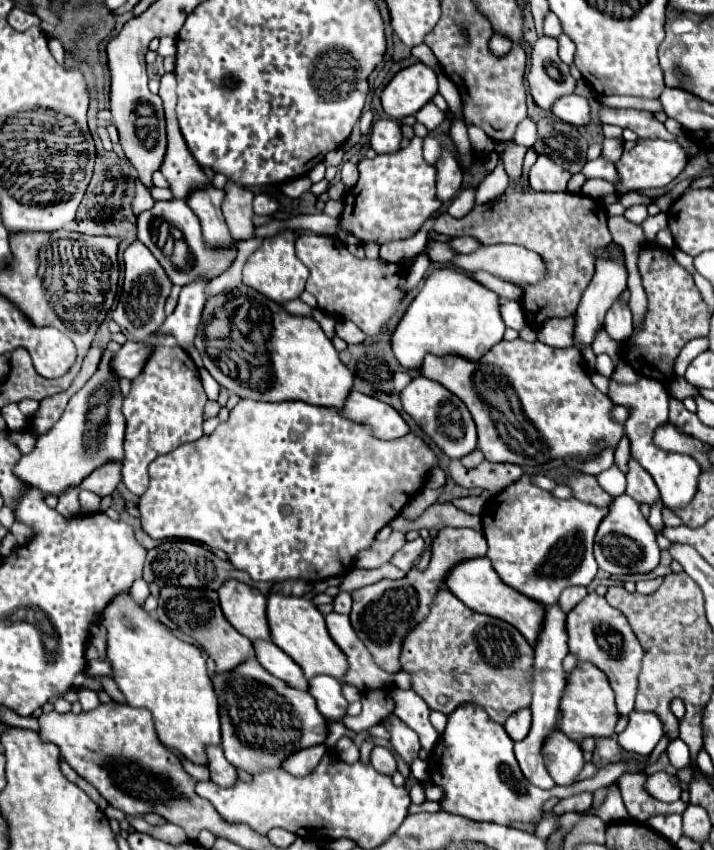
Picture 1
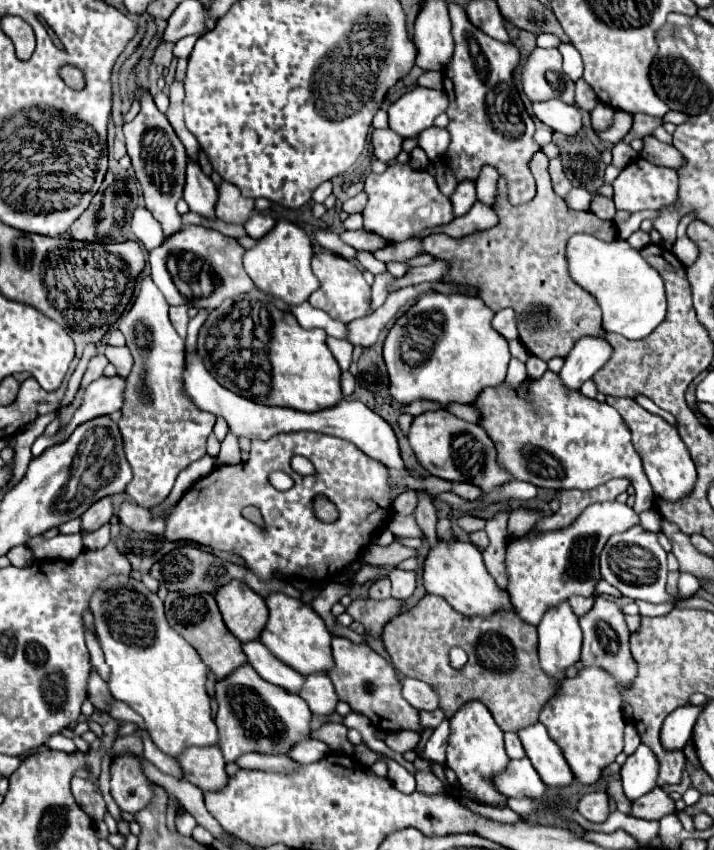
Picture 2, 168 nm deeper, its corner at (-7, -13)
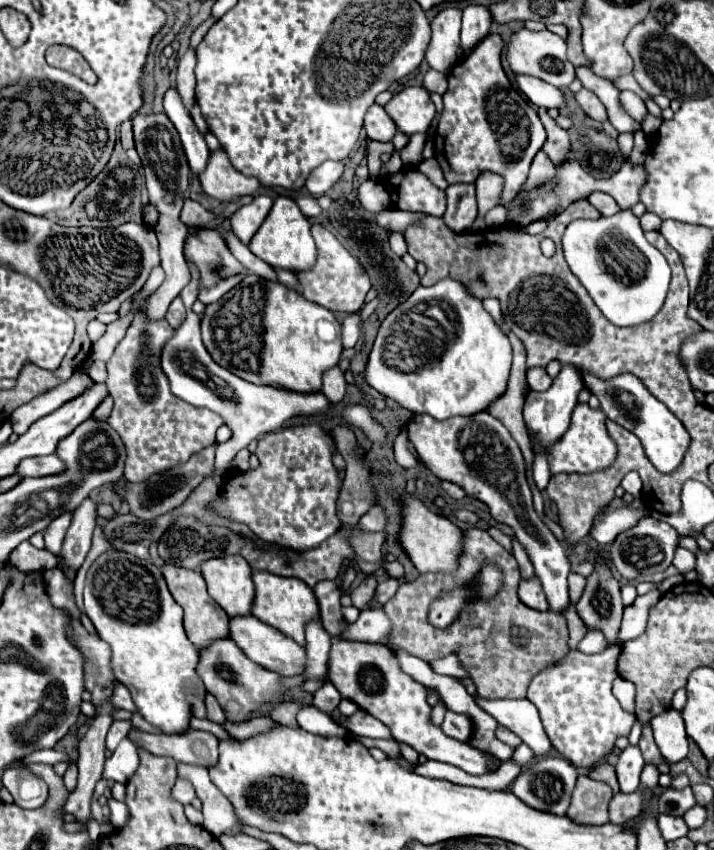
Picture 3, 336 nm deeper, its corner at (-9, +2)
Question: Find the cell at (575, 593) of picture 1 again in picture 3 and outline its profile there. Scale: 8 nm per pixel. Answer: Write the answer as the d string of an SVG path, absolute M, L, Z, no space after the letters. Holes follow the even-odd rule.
M573 571L569 573L569 597L571 597L573 603L577 599L581 599L581 595L585 591L585 585L587 585L587 579L585 577L581 577L581 575L573 573Z

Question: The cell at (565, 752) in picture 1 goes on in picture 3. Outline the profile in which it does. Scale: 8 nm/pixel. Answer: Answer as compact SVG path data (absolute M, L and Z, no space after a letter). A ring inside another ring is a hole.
M477 699L479 705L491 713L499 725L511 729L521 737L523 743L527 743L537 757L547 757L553 753L553 745L543 729L539 711L535 705L531 705L529 699L497 699L497 701L485 701Z

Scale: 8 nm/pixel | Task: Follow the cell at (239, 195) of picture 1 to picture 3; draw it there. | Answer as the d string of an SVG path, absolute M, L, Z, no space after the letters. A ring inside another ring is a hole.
M217 149L215 153L211 153L209 165L207 165L205 173L199 175L199 181L207 195L211 195L223 203L235 201L245 195L253 195L261 187L257 179L245 177L243 173L239 173L229 163L227 153L223 149Z

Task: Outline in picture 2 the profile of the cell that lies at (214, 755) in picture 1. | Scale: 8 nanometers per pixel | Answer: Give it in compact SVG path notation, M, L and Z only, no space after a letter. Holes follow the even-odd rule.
M217 746L187 748L183 756L175 758L183 770L183 778L203 792L217 792L227 784L225 760Z

